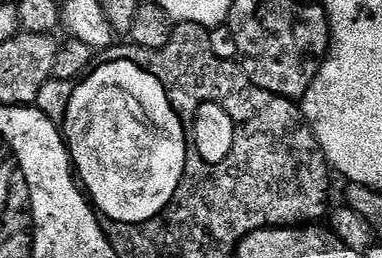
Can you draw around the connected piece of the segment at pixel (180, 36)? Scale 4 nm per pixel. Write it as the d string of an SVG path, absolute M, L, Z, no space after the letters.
M176 25L171 32L171 43L160 50L146 50L134 44L119 45L112 45L102 51L97 58L98 64L128 61L141 72L155 77L155 82L158 82L160 89L163 90L163 97L167 99L167 106L171 106L173 112L177 112L189 128L194 127L195 114L204 102L214 102L224 106L228 112L233 108L235 98L223 94L219 86L223 86L223 82L231 86L231 78L227 78L227 70L233 69L236 63L219 58L219 66L211 66L211 35L206 29Z

